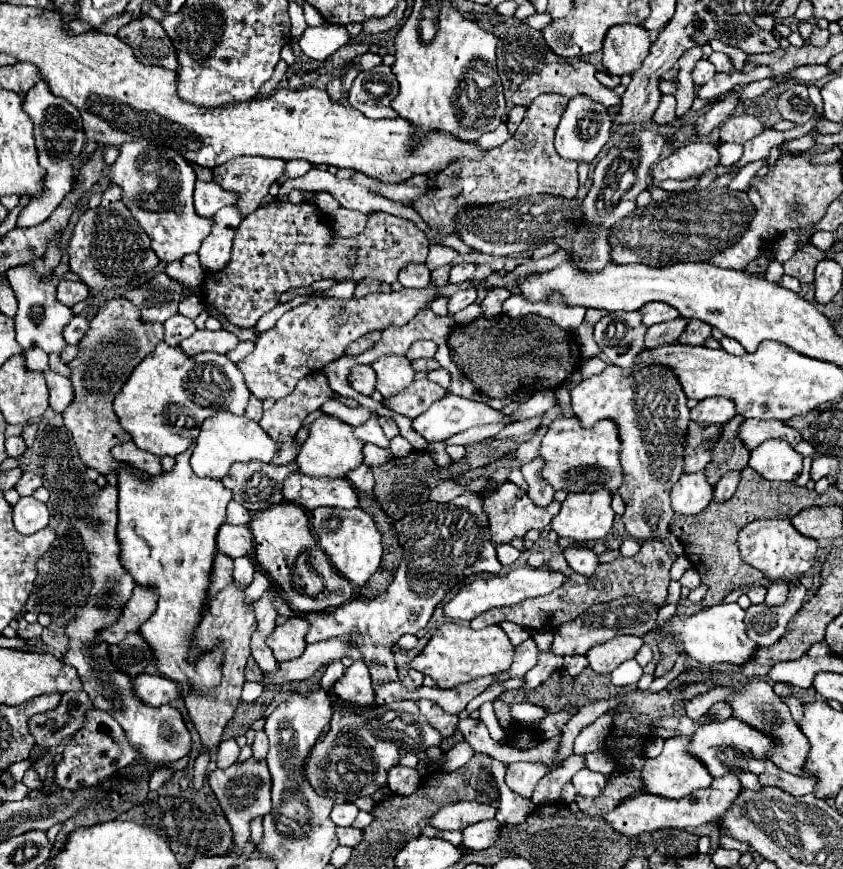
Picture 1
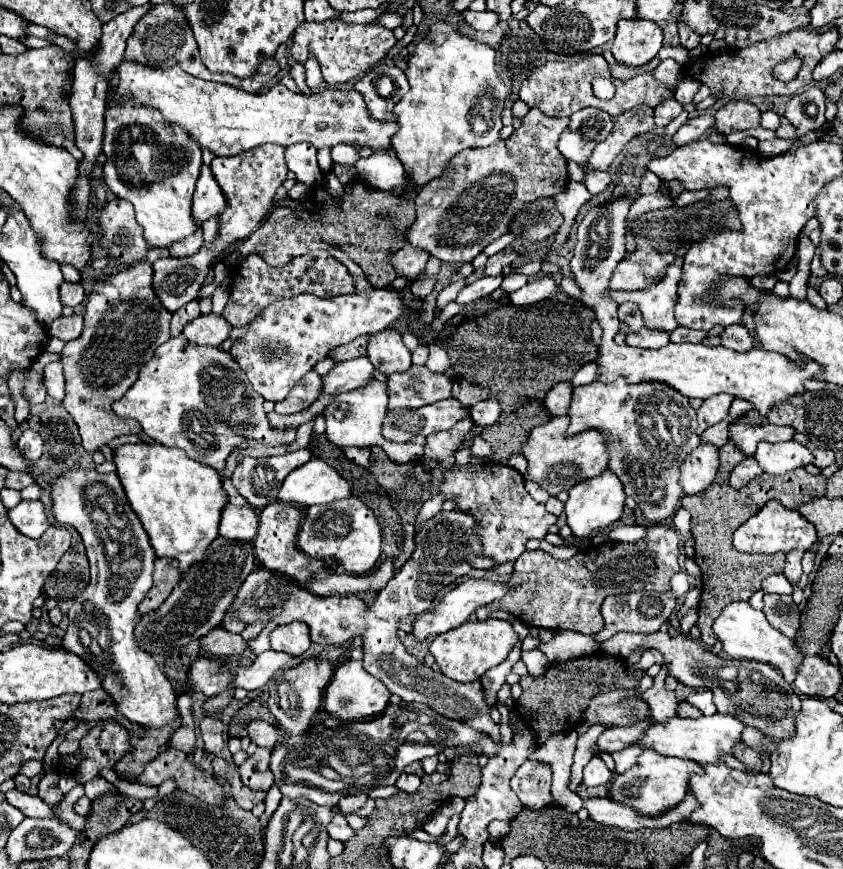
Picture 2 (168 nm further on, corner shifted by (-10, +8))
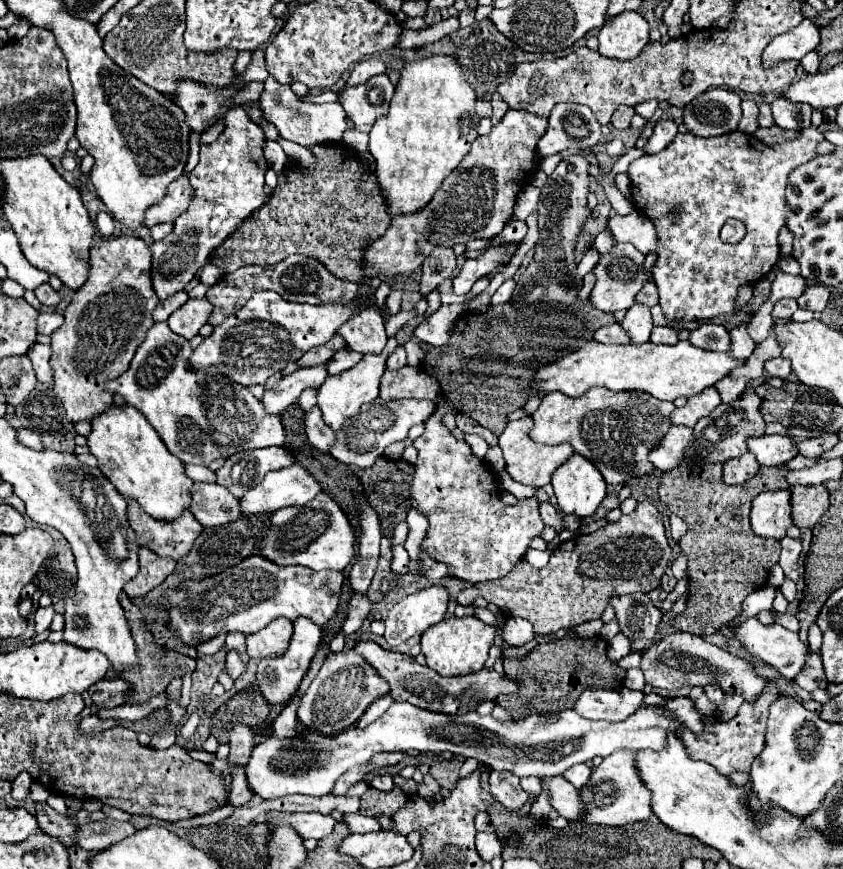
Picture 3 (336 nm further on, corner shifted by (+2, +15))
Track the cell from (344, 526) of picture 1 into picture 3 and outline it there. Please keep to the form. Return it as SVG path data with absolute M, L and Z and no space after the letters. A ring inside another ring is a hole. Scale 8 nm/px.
M319 493L303 507L287 507L269 515L259 549L265 559L281 567L303 565L315 571L343 571L355 561L355 531L339 505L327 493Z

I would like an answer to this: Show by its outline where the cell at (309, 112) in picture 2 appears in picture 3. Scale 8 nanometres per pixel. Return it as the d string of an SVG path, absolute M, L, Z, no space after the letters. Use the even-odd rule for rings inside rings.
M189 79L179 81L177 87L179 87L179 93L175 97L175 103L185 111L187 125L197 133L207 131L209 129L207 121L211 121L221 111L225 101L217 99L215 93L209 91L205 85Z

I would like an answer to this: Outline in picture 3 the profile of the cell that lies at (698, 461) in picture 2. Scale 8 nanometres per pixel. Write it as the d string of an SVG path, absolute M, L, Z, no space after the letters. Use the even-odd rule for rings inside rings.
M671 425L669 433L665 433L665 437L661 439L661 445L655 445L653 453L649 453L649 461L661 471L671 471L675 463L685 457L683 451L691 443L691 433L691 429Z

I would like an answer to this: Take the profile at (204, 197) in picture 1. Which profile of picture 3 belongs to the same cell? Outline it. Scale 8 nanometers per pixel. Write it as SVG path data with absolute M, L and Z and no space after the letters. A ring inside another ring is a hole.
M181 175L175 179L165 197L157 201L157 205L149 207L149 213L145 213L145 227L153 227L157 223L173 223L191 203L193 189L189 185L189 177Z

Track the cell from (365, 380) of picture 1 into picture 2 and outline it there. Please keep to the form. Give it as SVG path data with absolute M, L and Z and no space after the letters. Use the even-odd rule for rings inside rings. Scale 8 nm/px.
M367 356L337 362L335 368L327 376L323 376L323 392L341 394L355 388L365 388L365 384L373 382L373 374L375 368Z

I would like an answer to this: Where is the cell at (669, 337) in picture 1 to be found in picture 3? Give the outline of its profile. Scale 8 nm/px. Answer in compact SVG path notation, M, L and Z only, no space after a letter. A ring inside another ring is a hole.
M613 323L613 325L597 329L593 339L597 339L599 343L617 343L617 345L629 343L629 337L627 337L627 333L623 331L623 327L619 323Z

